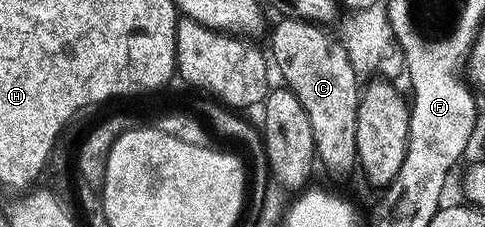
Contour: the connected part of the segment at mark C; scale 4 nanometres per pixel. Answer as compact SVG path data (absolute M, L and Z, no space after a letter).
M283 18L271 34L271 60L279 65L284 85L292 91L303 106L313 129L316 159L335 178L349 175L357 166L356 122L361 95L361 86L345 48L336 35L329 35L324 27L299 19Z

